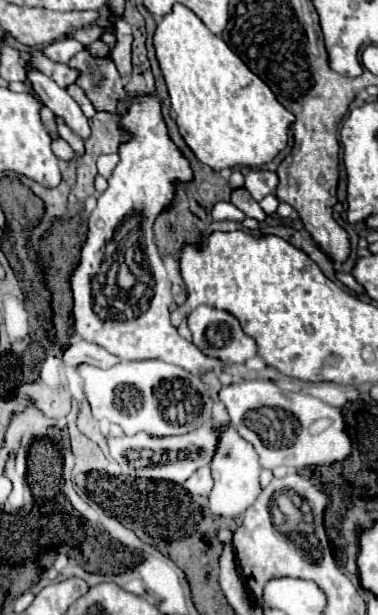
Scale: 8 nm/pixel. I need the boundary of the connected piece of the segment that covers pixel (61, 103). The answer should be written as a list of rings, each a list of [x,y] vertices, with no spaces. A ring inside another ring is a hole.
[[[21,51],[21,59],[25,63],[25,71],[27,71],[27,79],[31,81],[31,87],[35,89],[35,93],[43,99],[43,103],[59,117],[65,119],[65,123],[71,127],[73,133],[77,133],[79,137],[87,139],[89,137],[89,123],[87,117],[83,115],[81,107],[69,97],[69,93],[59,87],[51,77],[47,77],[45,73],[41,73],[33,63],[31,63],[31,53],[29,51]]]

